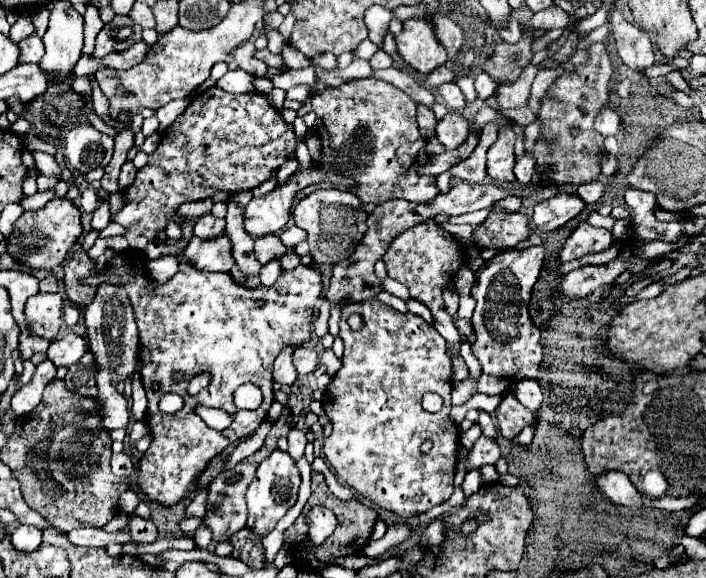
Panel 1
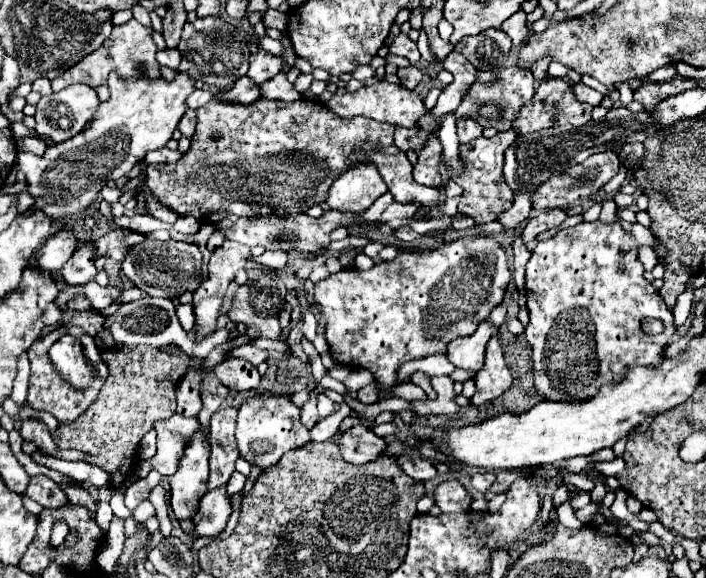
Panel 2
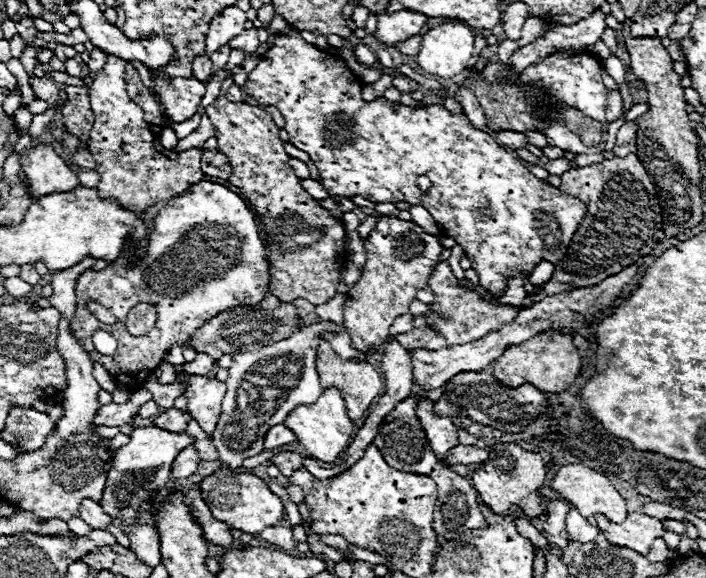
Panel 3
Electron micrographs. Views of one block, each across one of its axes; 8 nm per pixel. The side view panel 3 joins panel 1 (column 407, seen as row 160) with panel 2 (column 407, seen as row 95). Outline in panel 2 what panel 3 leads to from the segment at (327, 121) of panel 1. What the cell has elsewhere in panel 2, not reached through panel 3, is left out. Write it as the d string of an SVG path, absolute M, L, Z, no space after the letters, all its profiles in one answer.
M382 80L382 82L376 82L372 86L364 86L356 92L350 92L350 94L334 94L326 106L336 112L338 116L342 118L350 118L350 116L366 116L366 118L374 118L378 122L388 122L388 124L398 124L398 126L414 126L418 122L418 118L422 118L428 110L422 102L422 98L408 90L408 88L402 88L402 86L396 86L392 92L390 92L390 82Z

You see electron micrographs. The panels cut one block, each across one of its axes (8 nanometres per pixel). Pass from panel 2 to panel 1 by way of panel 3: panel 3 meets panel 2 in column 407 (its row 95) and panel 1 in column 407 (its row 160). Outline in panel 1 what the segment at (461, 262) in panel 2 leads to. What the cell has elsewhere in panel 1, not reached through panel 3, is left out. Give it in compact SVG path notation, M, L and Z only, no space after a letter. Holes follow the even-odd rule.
M364 300L362 304L346 304L346 306L342 308L340 338L342 338L342 342L344 342L342 368L340 368L338 374L332 378L332 382L330 382L330 386L326 388L324 398L322 398L324 414L326 414L328 420L332 422L332 434L330 434L328 438L324 438L324 442L322 442L322 454L326 456L326 460L330 462L330 466L334 468L336 476L338 476L342 482L346 482L346 486L350 486L352 490L356 490L358 494L370 498L376 506L380 506L380 508L384 508L384 510L390 510L398 520L408 520L408 518L412 518L412 516L416 516L416 514L426 512L426 510L432 508L432 506L438 506L438 504L446 502L446 500L452 496L452 492L454 492L454 472L456 472L456 464L458 464L458 458L456 458L456 456L458 456L458 444L460 444L460 442L458 442L458 440L460 440L458 426L456 426L456 424L450 420L450 416L448 416L448 414L450 414L450 392L452 392L452 378L450 378L450 376L452 376L452 366L450 366L450 358L448 358L448 354L446 354L446 340L434 330L432 324L426 324L422 318L418 318L418 316L414 316L414 314L410 314L410 312L400 314L400 312L388 308L388 306L380 306L380 304L376 306L374 300ZM354 313L358 313L362 316L362 322L364 322L362 330L352 330L352 328L348 326L348 322L346 322L348 316ZM424 392L436 392L436 394L442 396L444 406L442 406L440 412L430 414L430 412L424 412L424 410L420 408L420 402L422 402ZM424 440L430 440L430 442L432 442L432 450L430 450L428 454L422 454L422 452L420 452L420 444L422 444Z

